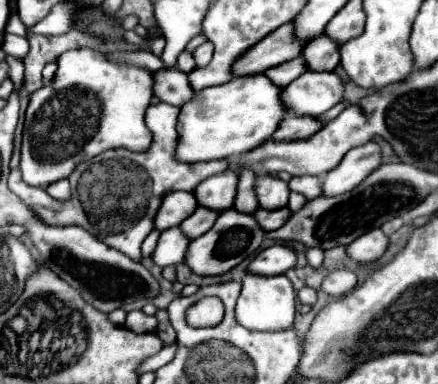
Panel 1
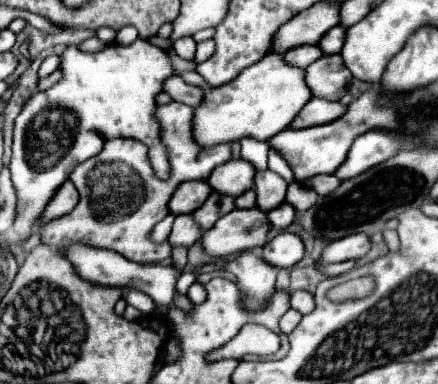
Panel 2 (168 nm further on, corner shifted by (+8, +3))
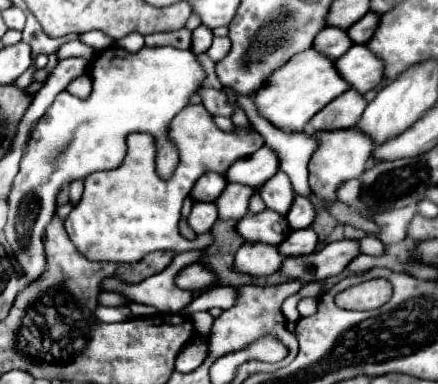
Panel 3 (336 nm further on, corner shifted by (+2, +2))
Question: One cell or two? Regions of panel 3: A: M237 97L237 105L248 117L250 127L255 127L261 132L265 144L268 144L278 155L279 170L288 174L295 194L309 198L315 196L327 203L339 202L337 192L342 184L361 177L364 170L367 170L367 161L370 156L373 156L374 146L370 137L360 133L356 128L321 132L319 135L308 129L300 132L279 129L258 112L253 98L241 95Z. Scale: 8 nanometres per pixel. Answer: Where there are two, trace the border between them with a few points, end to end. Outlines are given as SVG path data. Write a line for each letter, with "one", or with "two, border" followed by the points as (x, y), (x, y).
A: two, border (319, 134), (320, 146), (308, 162), (308, 183), (313, 195)

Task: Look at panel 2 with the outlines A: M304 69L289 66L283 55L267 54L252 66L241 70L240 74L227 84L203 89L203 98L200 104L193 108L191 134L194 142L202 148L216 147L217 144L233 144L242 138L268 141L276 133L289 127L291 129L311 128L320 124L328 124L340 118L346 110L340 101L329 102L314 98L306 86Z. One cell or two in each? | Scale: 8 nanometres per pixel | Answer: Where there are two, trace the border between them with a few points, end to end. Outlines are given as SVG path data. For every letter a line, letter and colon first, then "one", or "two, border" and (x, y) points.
A: two, border (313, 97), (297, 112), (289, 122), (289, 126)

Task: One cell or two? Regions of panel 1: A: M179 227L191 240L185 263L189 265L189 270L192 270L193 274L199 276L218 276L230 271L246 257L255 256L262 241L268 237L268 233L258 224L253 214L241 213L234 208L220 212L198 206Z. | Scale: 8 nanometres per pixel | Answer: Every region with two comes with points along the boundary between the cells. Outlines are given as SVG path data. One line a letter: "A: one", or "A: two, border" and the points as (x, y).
A: two, border (221, 212), (210, 228), (191, 240)

